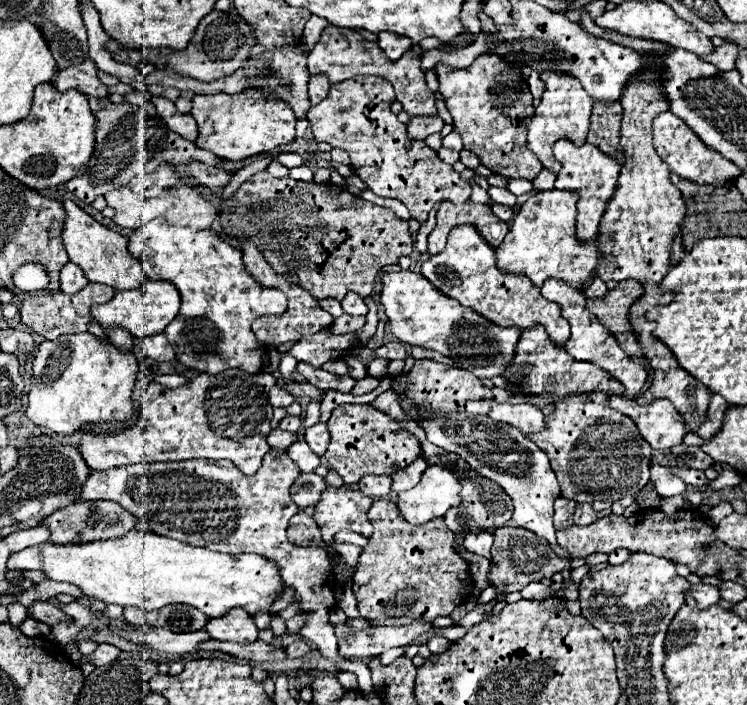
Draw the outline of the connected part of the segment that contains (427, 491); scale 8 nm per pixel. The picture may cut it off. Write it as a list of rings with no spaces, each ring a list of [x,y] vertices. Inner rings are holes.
[[[442,464],[428,466],[426,472],[422,474],[422,480],[412,490],[406,490],[406,492],[398,494],[398,508],[400,508],[402,516],[410,524],[424,524],[432,518],[444,516],[450,508],[462,508],[462,496],[460,496],[462,478],[464,476],[450,466],[442,466]]]

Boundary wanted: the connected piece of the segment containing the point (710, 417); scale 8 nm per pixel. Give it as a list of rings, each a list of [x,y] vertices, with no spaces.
[[[712,392],[712,394],[710,394],[710,406],[708,406],[708,412],[706,412],[706,420],[704,420],[704,424],[696,430],[696,434],[706,440],[708,436],[712,436],[712,432],[718,432],[726,408],[728,408],[728,402],[726,402],[720,394]]]

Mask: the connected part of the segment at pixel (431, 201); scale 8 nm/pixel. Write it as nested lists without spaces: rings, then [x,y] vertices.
[[[356,76],[330,86],[324,102],[316,104],[308,112],[308,120],[314,138],[328,142],[336,148],[344,148],[350,154],[350,166],[356,176],[378,196],[398,198],[406,204],[412,218],[424,222],[428,212],[444,202],[454,200],[464,204],[470,200],[472,186],[446,162],[438,158],[438,152],[424,144],[424,140],[410,140],[406,124],[392,118],[390,105],[395,91],[388,80],[380,76]]]

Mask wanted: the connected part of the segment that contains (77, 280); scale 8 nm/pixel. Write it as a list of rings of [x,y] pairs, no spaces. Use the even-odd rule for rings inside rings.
[[[74,262],[64,264],[62,274],[60,274],[60,290],[64,294],[74,294],[74,292],[82,290],[86,284],[88,284],[88,278],[84,276],[80,266],[76,266]]]

